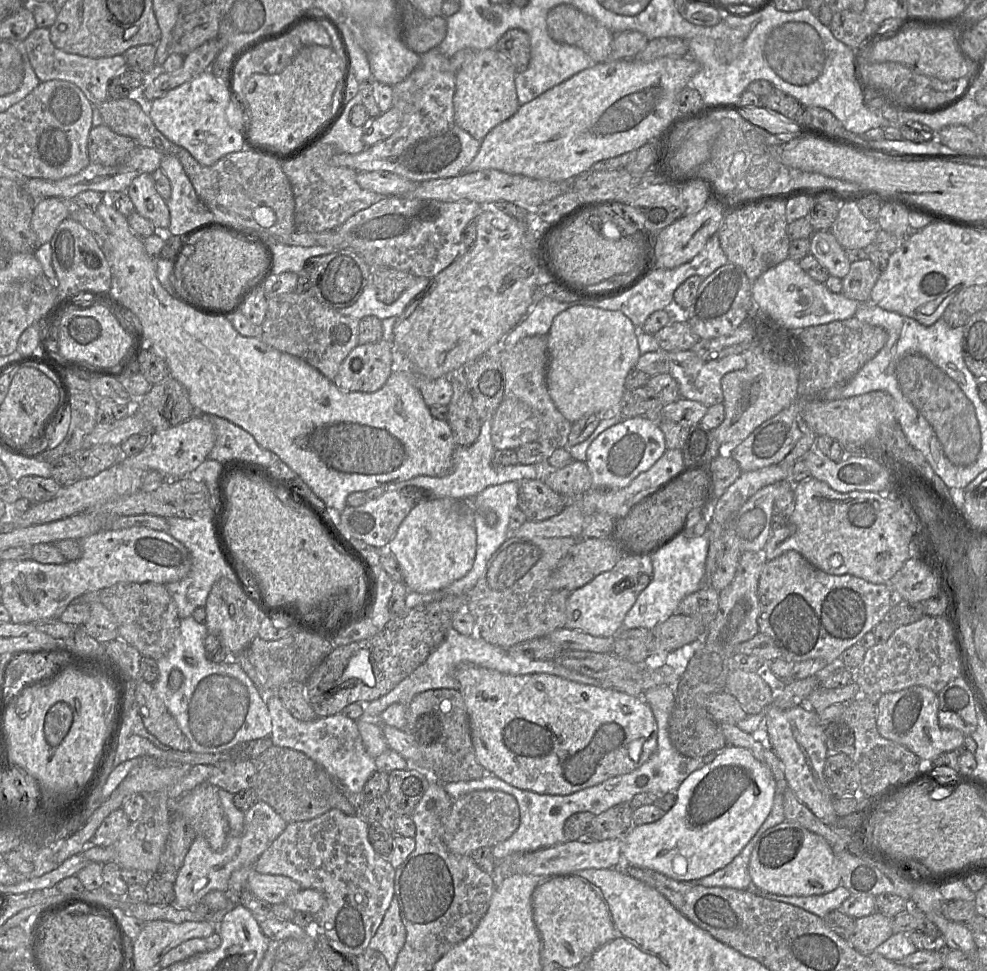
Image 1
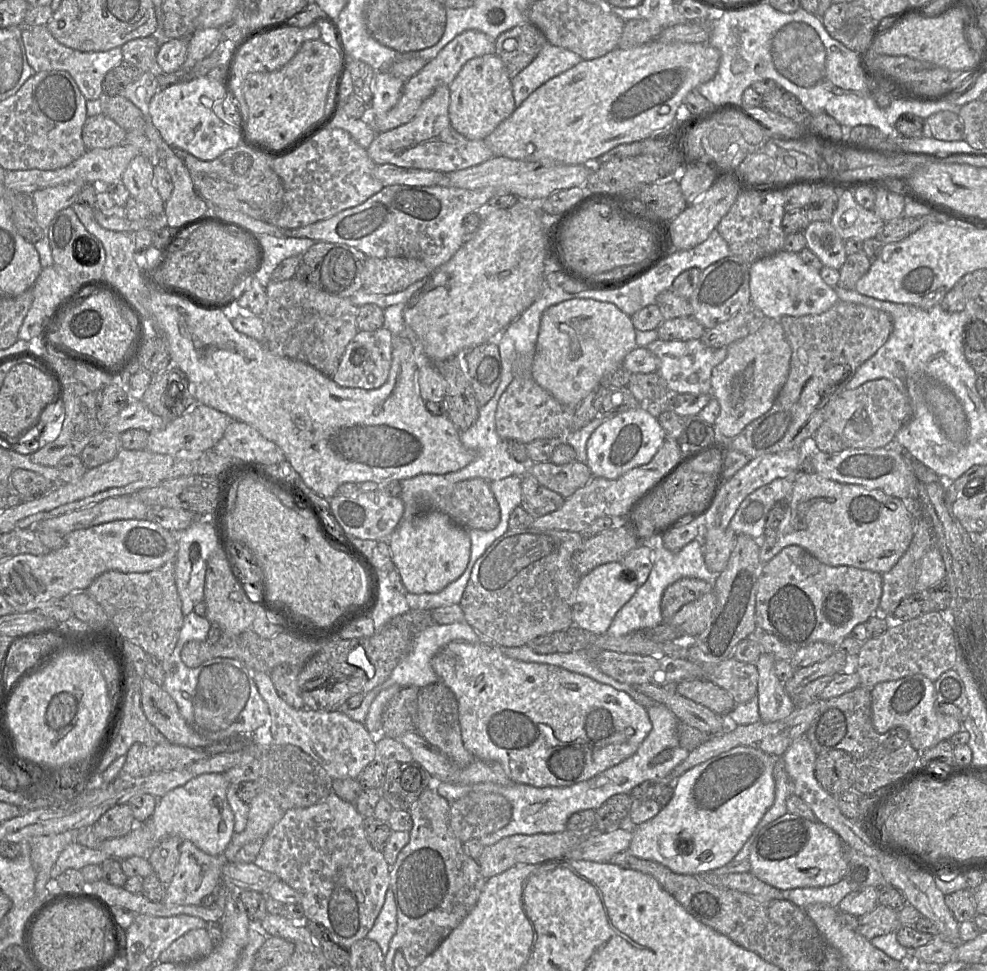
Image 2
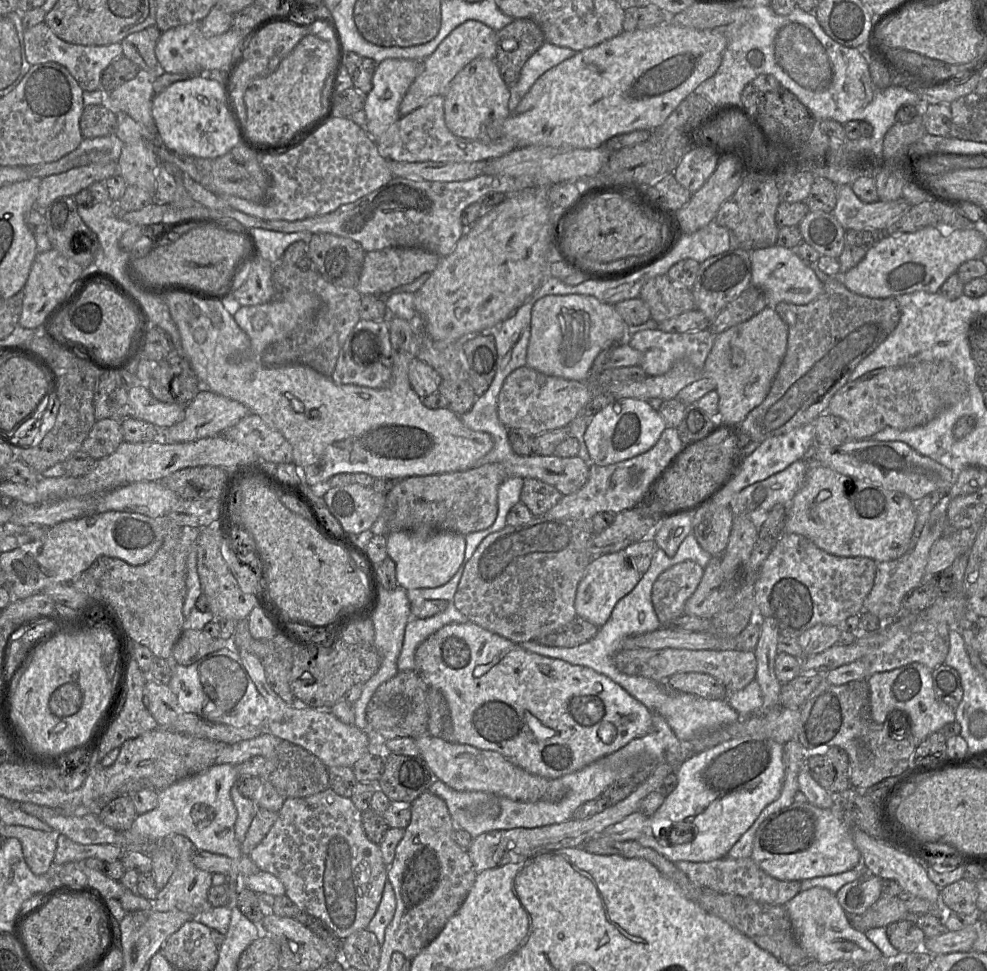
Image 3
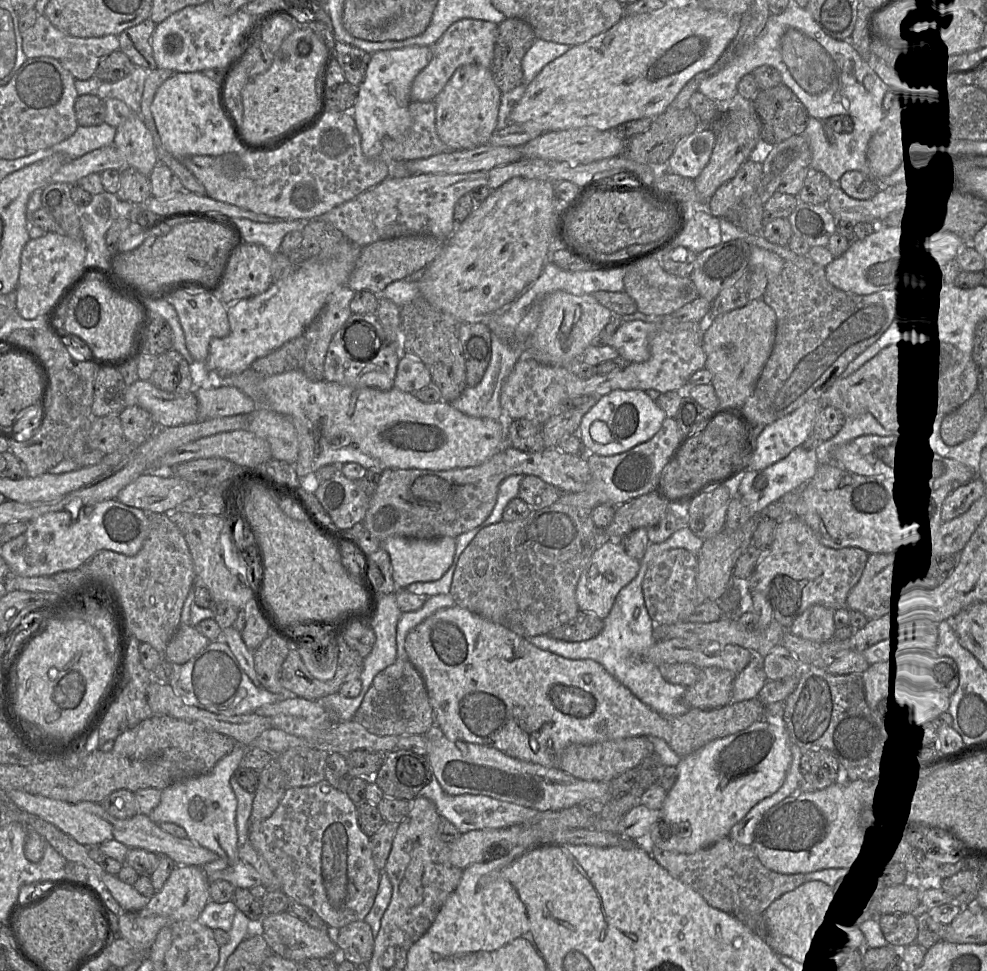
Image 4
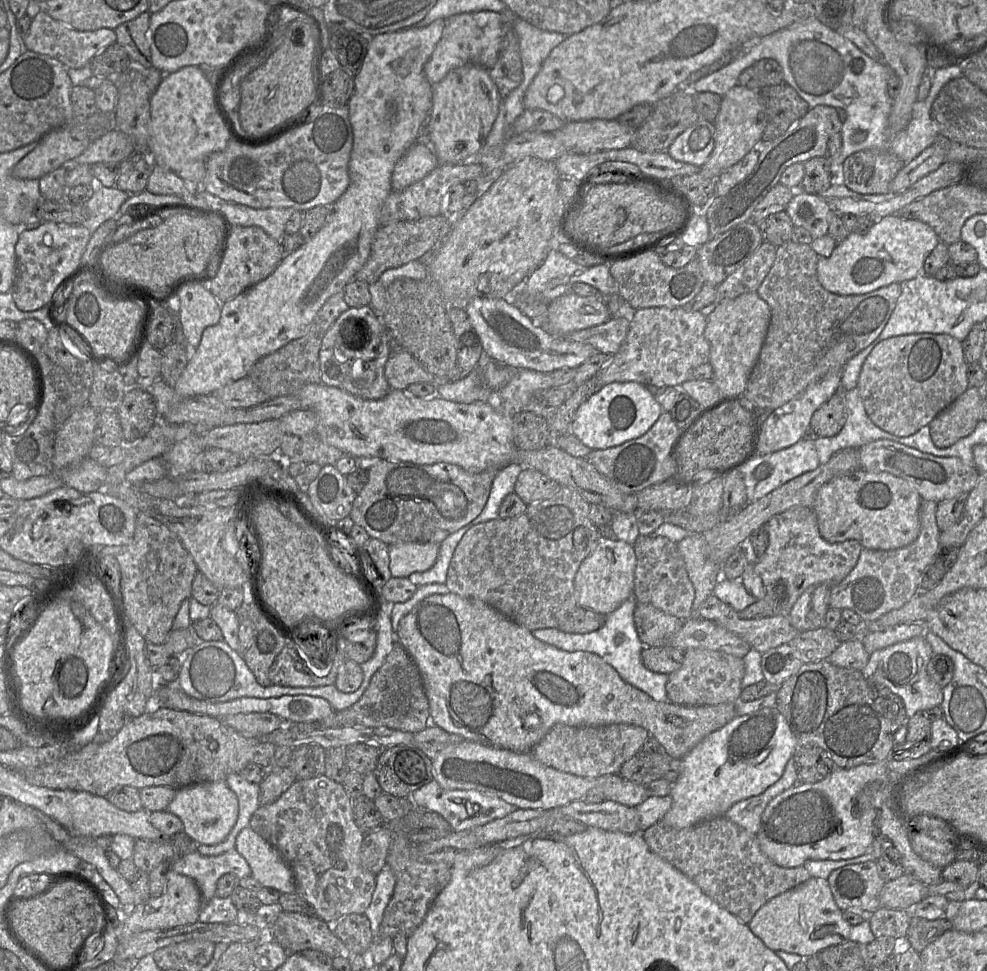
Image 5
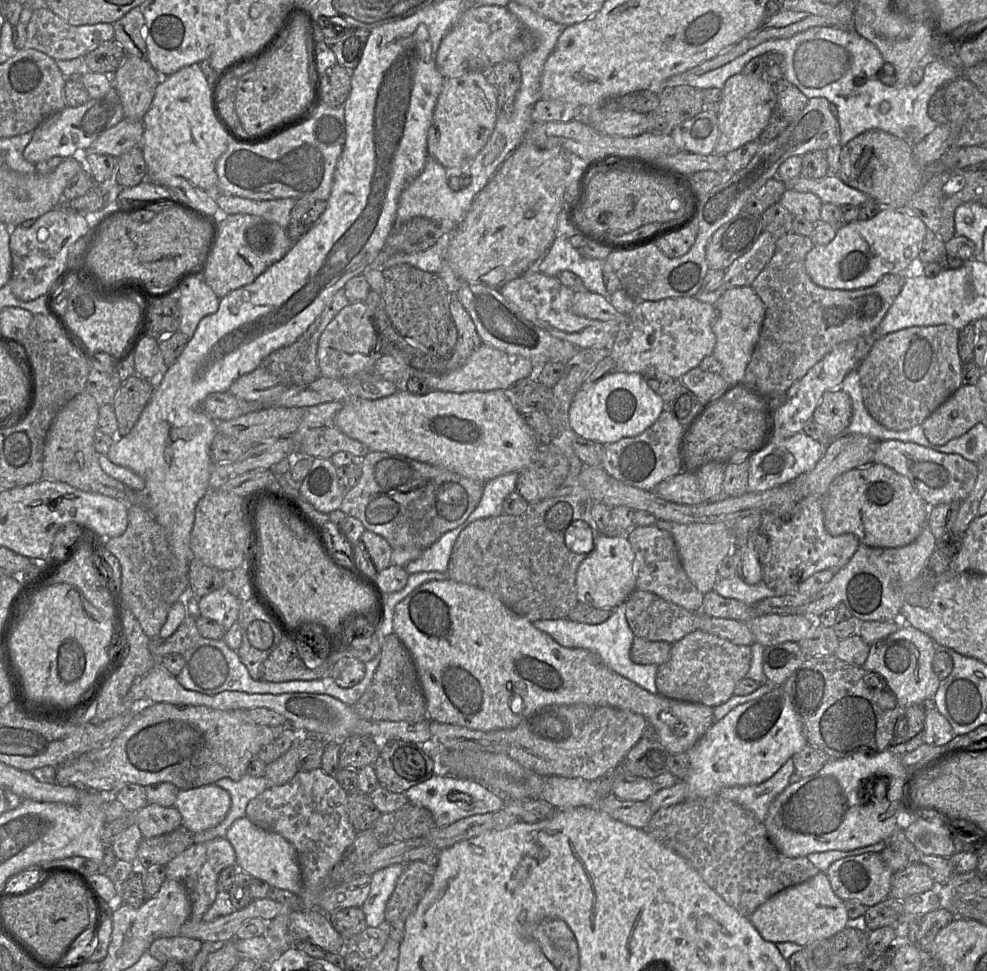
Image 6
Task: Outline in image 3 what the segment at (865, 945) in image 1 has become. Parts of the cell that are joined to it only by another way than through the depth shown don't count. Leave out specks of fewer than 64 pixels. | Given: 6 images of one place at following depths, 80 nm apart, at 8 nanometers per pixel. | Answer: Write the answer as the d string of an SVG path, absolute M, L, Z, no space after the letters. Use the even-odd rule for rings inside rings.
M906 896L880 898L862 914L862 932L879 927L887 927L889 924L906 919Z

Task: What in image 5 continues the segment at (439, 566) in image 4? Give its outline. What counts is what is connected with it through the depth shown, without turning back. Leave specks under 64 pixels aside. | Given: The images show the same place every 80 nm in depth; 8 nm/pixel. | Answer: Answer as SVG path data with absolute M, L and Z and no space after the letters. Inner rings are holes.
M405 542L389 545L390 571L393 577L408 577L413 572L424 572L436 562L440 544Z

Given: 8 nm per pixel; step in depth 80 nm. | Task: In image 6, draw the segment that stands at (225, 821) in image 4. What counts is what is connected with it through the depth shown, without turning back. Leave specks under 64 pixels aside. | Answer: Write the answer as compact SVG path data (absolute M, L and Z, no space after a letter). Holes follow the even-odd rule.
M208 784L181 790L173 807L181 814L182 825L194 834L212 829L225 819L231 807L231 796L216 784Z

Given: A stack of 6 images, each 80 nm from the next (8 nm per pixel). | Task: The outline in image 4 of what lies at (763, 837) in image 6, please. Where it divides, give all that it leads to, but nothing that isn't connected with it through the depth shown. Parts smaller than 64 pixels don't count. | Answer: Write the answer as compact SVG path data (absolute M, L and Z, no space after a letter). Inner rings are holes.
M729 836L692 854L667 851L656 846L650 846L650 854L672 877L699 893L710 906L731 915L762 915L772 902L806 881L805 873L781 874L766 868L759 860L752 845L742 845L733 841Z

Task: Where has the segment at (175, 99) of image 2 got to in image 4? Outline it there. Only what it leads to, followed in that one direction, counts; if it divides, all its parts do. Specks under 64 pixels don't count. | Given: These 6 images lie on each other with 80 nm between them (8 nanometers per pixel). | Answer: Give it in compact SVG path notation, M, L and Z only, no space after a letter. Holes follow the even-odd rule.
M177 72L156 92L151 112L162 143L174 157L235 153L236 135L221 102L219 85L202 72Z

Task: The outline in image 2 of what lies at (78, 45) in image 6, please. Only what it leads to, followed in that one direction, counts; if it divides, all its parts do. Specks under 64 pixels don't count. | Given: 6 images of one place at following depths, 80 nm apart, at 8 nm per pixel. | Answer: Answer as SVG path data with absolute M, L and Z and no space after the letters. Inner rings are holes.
M46 25L23 26L22 39L28 63L35 72L51 70L64 70L68 72L87 100L100 99L103 93L102 83L105 75L124 60L120 47L104 52L82 52L69 48L59 43Z

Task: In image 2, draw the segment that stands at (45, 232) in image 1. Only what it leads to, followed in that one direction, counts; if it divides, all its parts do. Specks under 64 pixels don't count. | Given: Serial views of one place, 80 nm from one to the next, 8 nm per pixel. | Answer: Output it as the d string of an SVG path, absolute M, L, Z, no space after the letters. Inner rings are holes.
M69 182L56 187L39 189L31 194L38 225L46 230L57 212L77 202L78 195L85 186L85 182Z

